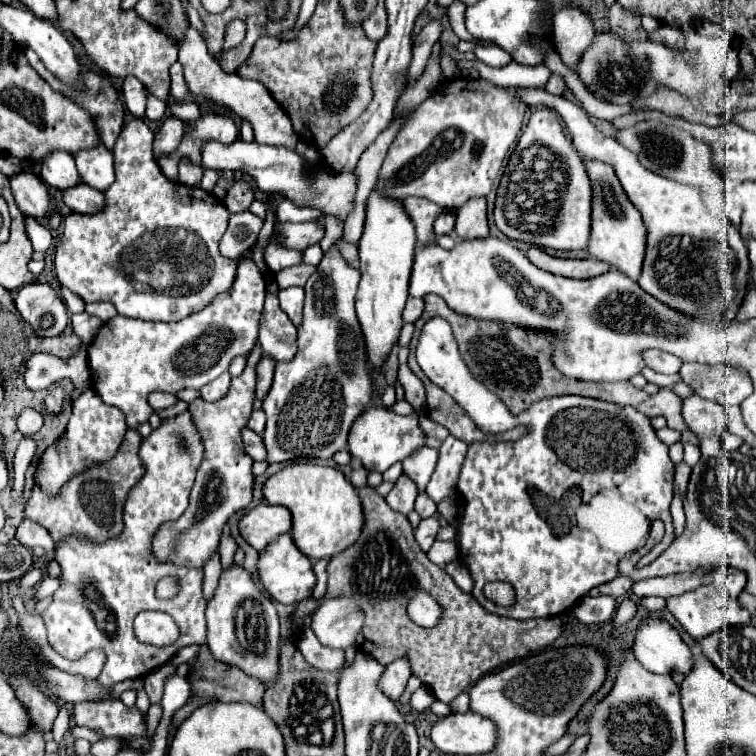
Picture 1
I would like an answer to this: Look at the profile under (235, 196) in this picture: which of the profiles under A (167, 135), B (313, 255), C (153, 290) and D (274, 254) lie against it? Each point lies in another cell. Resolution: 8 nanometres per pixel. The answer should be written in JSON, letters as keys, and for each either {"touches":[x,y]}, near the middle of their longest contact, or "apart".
{"A":"apart","B":"apart","C":{"touches":[226,207]},"D":"apart"}

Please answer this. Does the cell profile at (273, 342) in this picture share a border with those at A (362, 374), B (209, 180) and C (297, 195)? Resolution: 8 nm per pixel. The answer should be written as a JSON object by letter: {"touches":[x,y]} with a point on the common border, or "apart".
{"A":{"touches":[295,352]},"B":"apart","C":"apart"}

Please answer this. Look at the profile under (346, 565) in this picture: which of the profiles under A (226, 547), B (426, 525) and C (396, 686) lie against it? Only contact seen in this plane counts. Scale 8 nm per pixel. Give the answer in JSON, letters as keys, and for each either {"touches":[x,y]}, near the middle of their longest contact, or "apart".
{"A":"apart","B":{"touches":[416,542]},"C":{"touches":[407,661]}}

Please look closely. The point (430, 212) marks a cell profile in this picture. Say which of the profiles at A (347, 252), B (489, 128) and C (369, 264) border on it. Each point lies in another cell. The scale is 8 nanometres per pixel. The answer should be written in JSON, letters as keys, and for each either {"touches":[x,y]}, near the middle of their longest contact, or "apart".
{"A":"apart","B":{"touches":[426,198]},"C":{"touches":[411,221]}}

